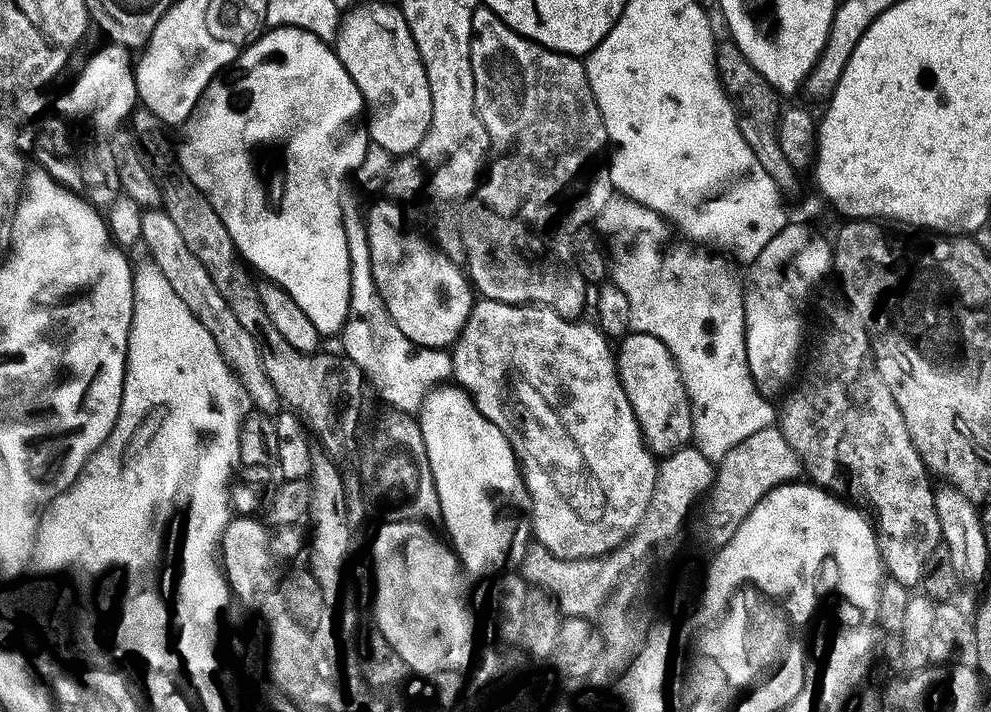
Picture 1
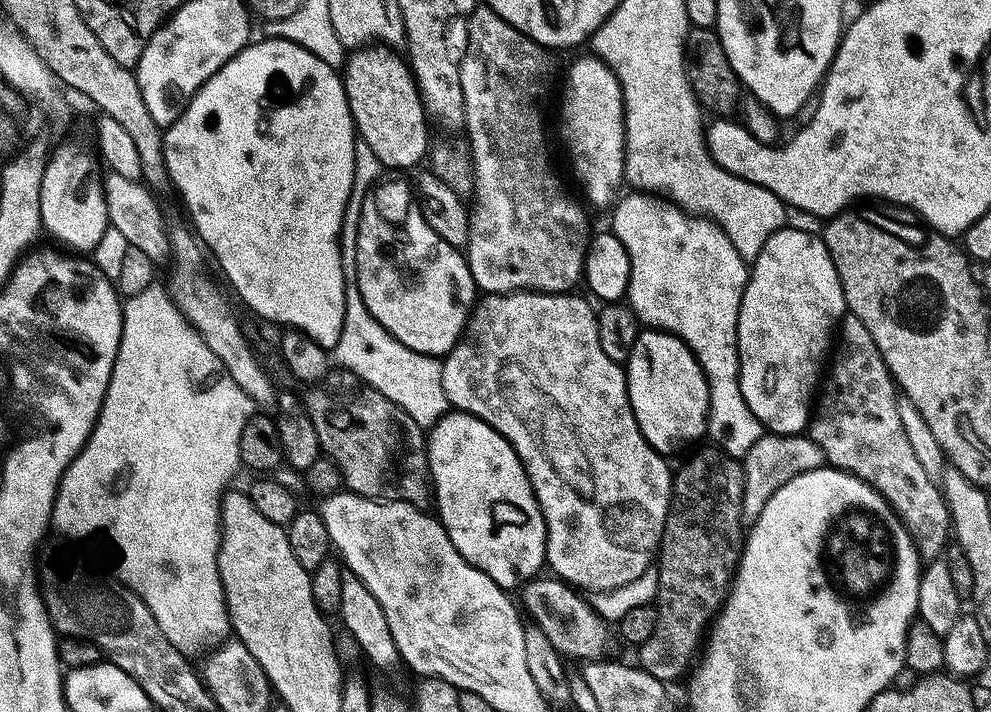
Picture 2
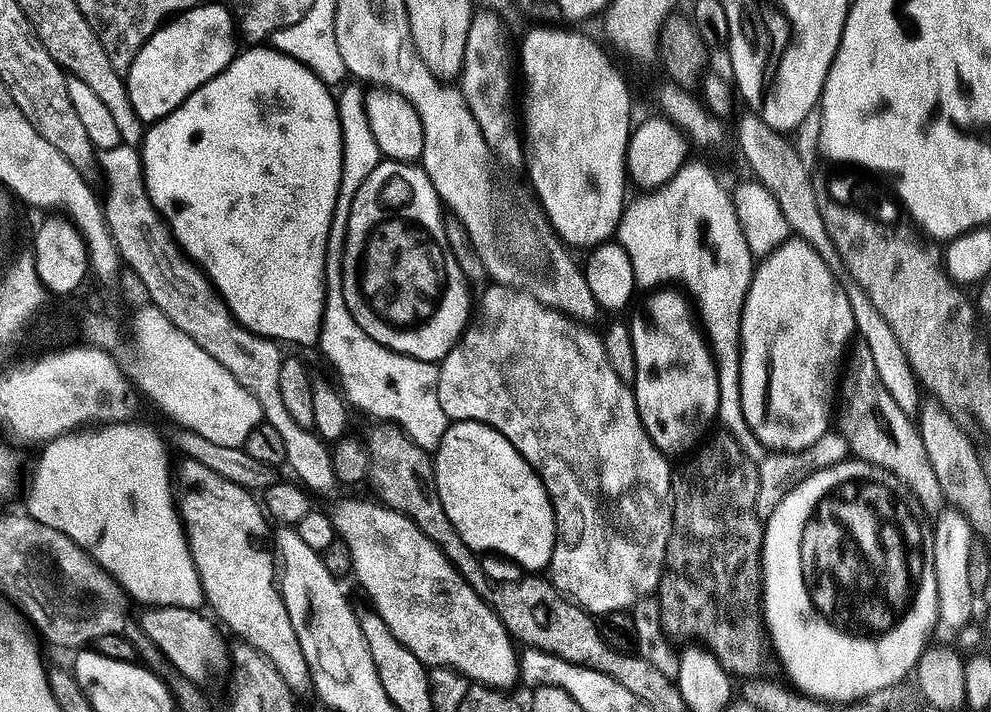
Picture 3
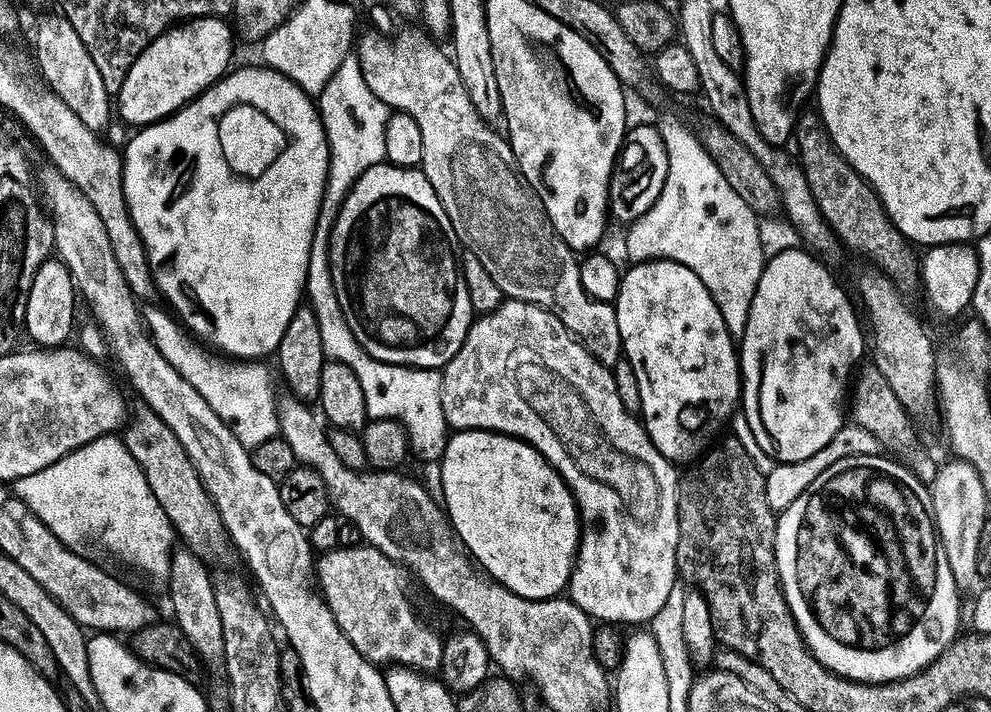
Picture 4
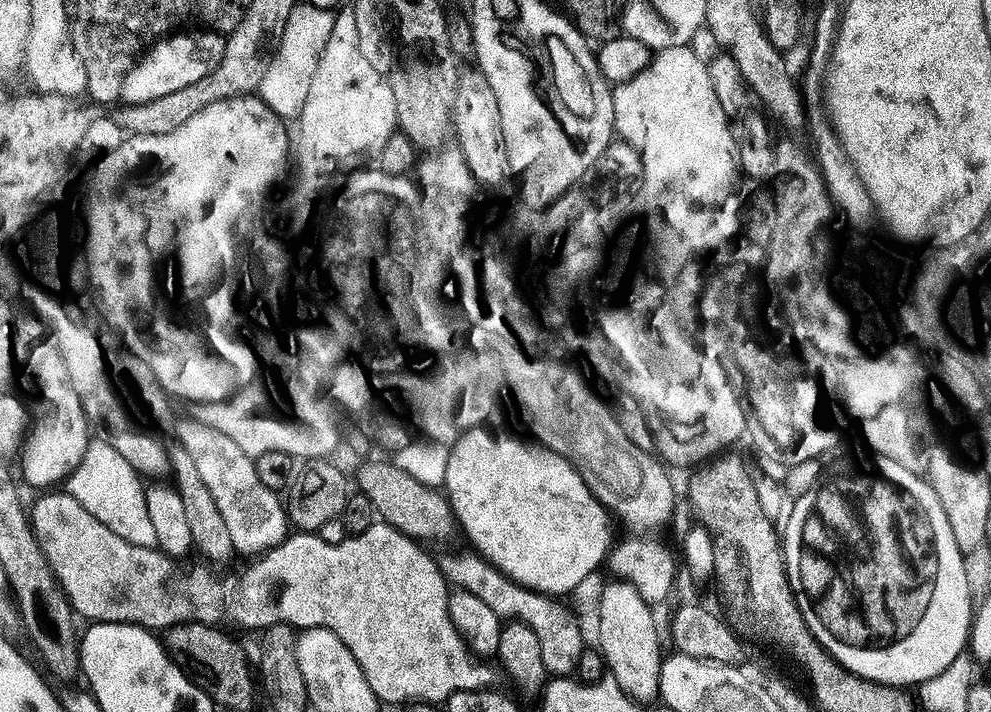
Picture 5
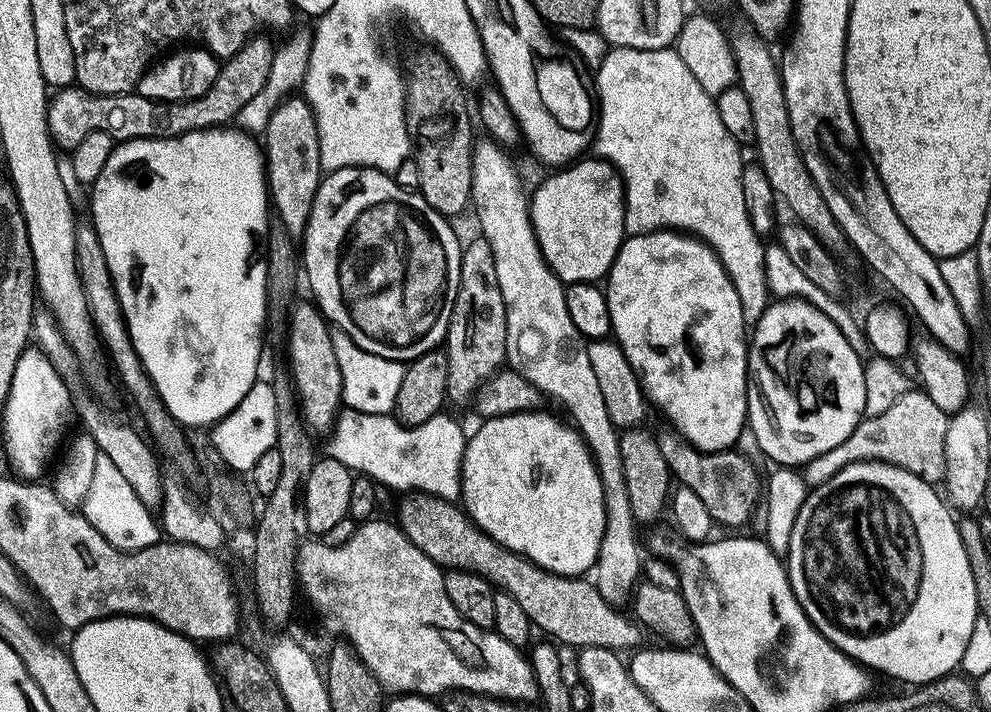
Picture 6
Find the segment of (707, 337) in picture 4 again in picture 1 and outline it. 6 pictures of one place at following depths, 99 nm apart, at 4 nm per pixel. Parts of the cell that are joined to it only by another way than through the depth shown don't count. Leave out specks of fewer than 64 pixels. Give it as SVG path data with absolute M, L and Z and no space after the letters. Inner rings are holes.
M633 334L618 348L620 381L640 423L644 443L657 457L665 458L692 444L692 403L680 368L670 350L653 336Z

